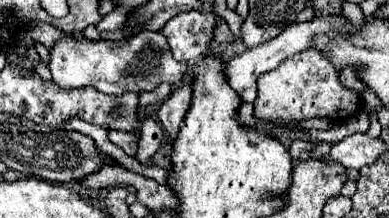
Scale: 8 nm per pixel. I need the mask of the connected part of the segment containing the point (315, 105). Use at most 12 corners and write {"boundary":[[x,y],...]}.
{"boundary":[[319,50],[261,74],[259,120],[339,122],[361,98]]}

